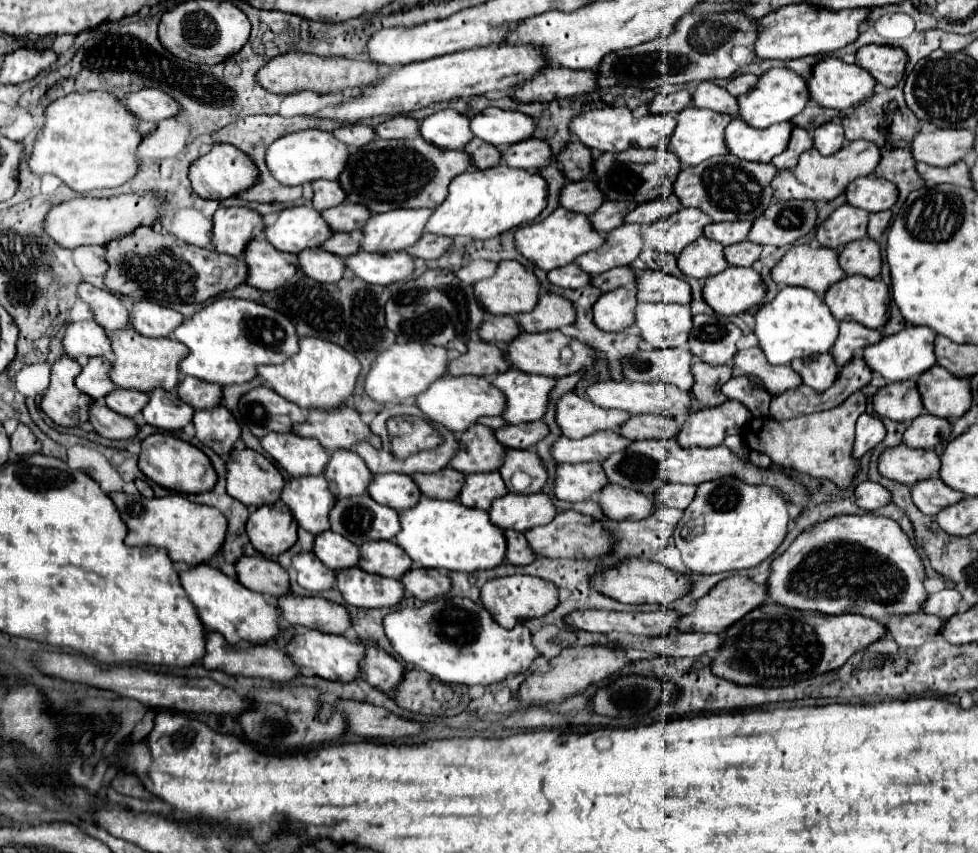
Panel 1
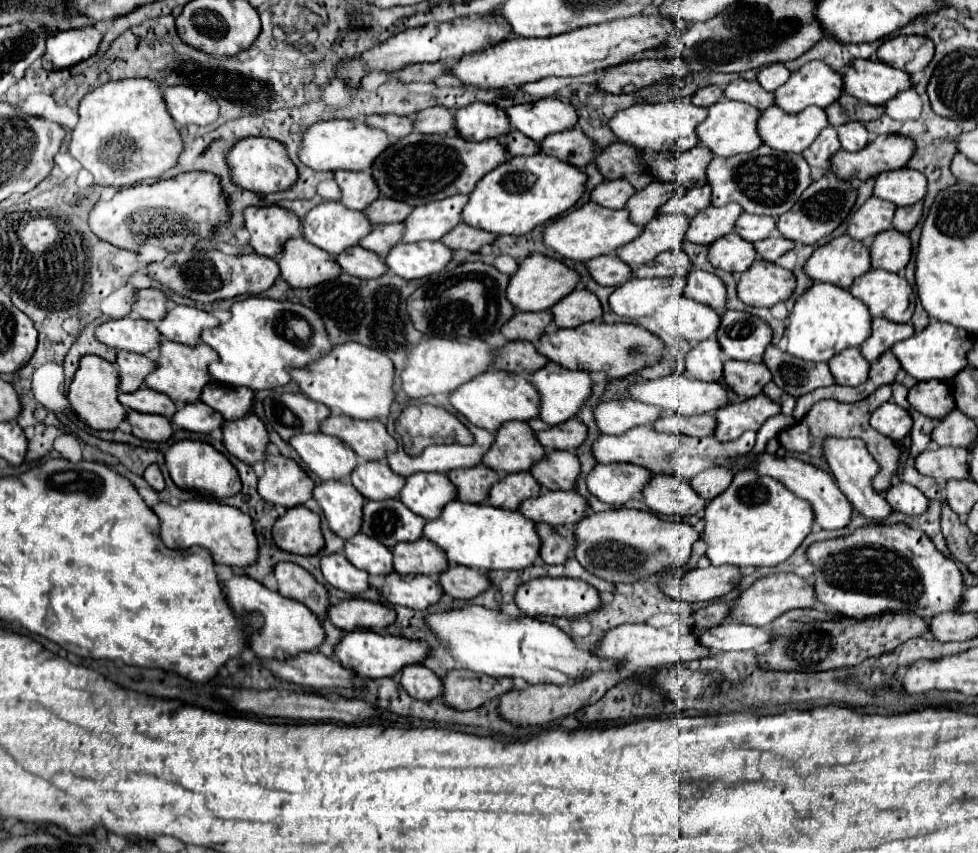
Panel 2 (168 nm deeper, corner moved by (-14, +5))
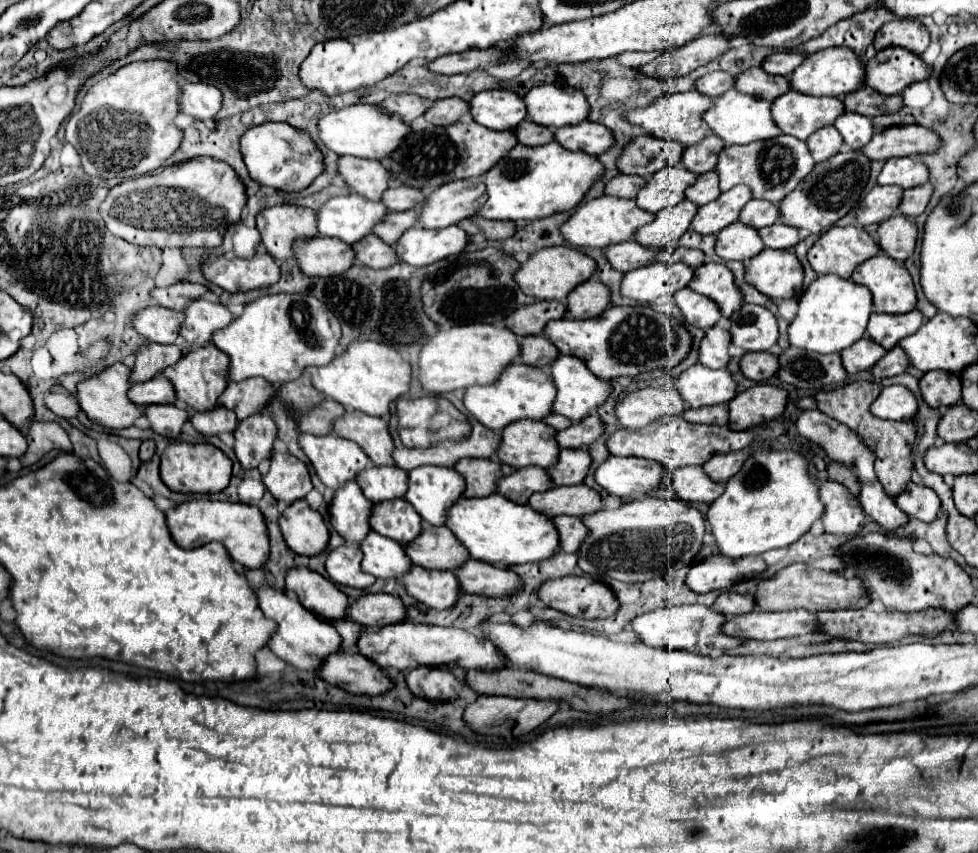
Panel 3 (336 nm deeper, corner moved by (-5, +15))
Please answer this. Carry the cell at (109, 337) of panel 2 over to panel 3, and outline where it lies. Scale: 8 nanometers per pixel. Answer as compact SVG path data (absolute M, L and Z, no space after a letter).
M157 304L133 316L135 330L145 336L145 340L157 344L175 344L179 340L179 324L183 324L183 312L159 308Z

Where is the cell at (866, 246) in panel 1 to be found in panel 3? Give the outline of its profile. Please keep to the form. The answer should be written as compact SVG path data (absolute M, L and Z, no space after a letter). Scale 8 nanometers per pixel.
M903 214L891 216L883 224L879 224L877 230L881 250L899 262L905 262L909 256L913 256L917 236L919 236L917 224Z

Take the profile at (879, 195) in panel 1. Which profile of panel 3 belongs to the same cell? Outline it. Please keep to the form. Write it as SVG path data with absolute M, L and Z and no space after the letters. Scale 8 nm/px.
M891 158L885 162L879 184L899 184L901 188L913 188L921 186L929 180L929 170L921 160L915 158Z

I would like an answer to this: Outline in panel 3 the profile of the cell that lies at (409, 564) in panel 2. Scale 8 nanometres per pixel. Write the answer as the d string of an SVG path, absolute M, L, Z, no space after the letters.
M423 522L423 534L405 546L413 564L425 570L451 570L457 572L469 560L467 548L455 540L447 526L431 526Z

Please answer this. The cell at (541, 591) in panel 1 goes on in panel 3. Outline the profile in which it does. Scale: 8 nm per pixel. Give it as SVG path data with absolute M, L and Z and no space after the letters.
M589 576L547 580L539 588L545 606L577 618L609 618L619 610L619 600L609 586Z

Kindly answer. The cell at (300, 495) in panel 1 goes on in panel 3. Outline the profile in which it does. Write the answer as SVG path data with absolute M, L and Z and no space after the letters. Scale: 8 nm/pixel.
M347 482L339 488L331 500L331 524L343 536L347 544L359 544L371 526L367 524L367 516L371 516L371 500L367 500L357 486L357 482Z

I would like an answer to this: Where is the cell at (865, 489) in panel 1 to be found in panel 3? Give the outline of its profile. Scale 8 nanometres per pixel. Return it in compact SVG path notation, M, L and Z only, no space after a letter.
M913 482L903 494L899 494L899 498L895 498L895 502L899 508L903 508L903 512L921 522L933 522L941 512L939 496L931 488Z

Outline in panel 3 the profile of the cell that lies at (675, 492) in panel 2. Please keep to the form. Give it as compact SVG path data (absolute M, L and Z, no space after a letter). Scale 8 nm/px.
M685 466L675 470L671 486L685 502L713 502L725 492L725 484L711 480L701 466Z

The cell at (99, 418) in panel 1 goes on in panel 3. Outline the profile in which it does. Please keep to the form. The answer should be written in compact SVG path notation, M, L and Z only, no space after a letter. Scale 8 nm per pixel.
M151 404L143 408L145 416L151 422L151 428L167 438L177 438L181 434L183 424L189 420L189 412L181 410L173 404Z

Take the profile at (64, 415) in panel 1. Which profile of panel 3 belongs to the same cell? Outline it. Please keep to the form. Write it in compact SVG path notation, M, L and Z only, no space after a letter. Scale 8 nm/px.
M117 362L107 370L103 370L99 376L93 376L77 384L77 398L79 398L81 410L87 414L91 422L97 422L105 428L129 428L135 424L139 416L143 416L143 408L133 404L127 396L127 390L131 388L129 376L131 376L131 368Z

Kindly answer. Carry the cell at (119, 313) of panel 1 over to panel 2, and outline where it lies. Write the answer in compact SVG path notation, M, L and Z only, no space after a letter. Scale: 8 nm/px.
M154 288L148 290L136 290L136 300L132 304L132 316L158 322L166 314L166 302L168 298Z

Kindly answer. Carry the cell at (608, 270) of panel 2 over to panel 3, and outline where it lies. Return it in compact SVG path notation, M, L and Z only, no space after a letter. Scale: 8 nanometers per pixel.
M629 240L623 244L613 244L605 250L605 256L609 258L609 262L613 264L615 270L621 272L629 272L647 264L657 262L659 252L669 252L671 248L643 248L643 244Z

